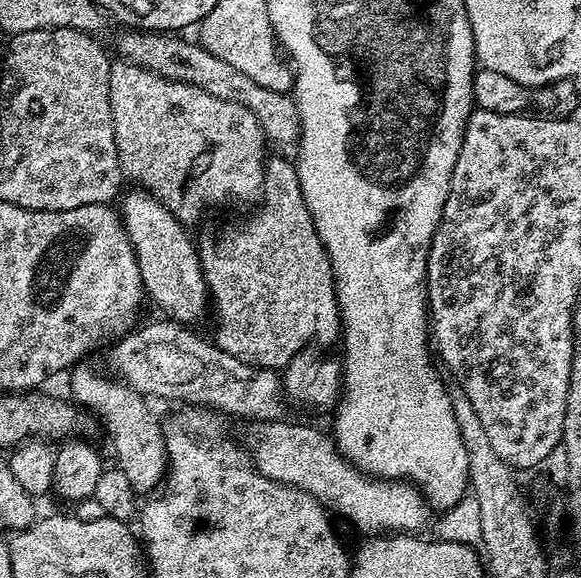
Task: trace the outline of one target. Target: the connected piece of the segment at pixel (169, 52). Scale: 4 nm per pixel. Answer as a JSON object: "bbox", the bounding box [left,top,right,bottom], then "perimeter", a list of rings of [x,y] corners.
{"bbox":[116,30,300,145],"perimeter":[[[120,30],[116,36],[116,56],[134,66],[142,66],[167,80],[177,80],[183,84],[193,84],[196,88],[222,98],[222,102],[234,102],[246,106],[262,126],[265,137],[276,144],[295,145],[300,138],[300,115],[293,97],[287,92],[275,92],[258,86],[247,74],[242,74],[230,62],[214,58],[201,44],[191,39],[179,40],[176,34],[145,32],[143,30]]]}

